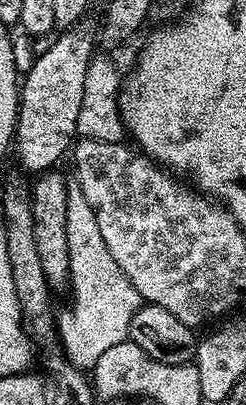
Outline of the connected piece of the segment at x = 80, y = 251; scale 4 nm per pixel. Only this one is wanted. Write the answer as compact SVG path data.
M76 182L68 188L67 246L71 254L69 284L73 288L73 305L56 317L57 334L69 362L89 370L111 346L119 346L129 339L131 318L135 318L143 301L139 290L131 286L127 274L123 274L115 258L111 258L111 250L107 250L107 242L103 242L103 234L99 232L99 222L95 222L95 210L91 210Z

